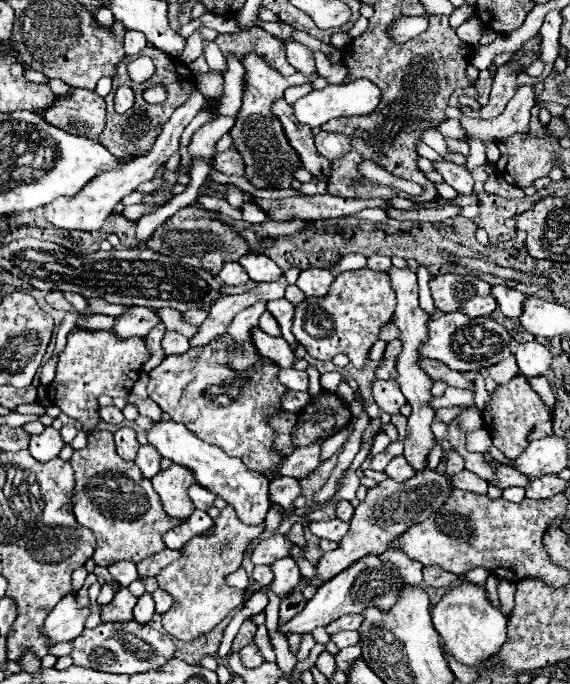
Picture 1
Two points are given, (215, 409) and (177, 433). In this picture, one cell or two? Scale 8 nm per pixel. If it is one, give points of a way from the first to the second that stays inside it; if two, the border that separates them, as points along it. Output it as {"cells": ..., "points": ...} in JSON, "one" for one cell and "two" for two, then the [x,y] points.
{"cells":"two","points":[[172,419],[180,424],[184,424],[200,440],[205,440],[208,444],[217,446],[226,454],[239,458],[246,465],[247,469],[264,473]]}

